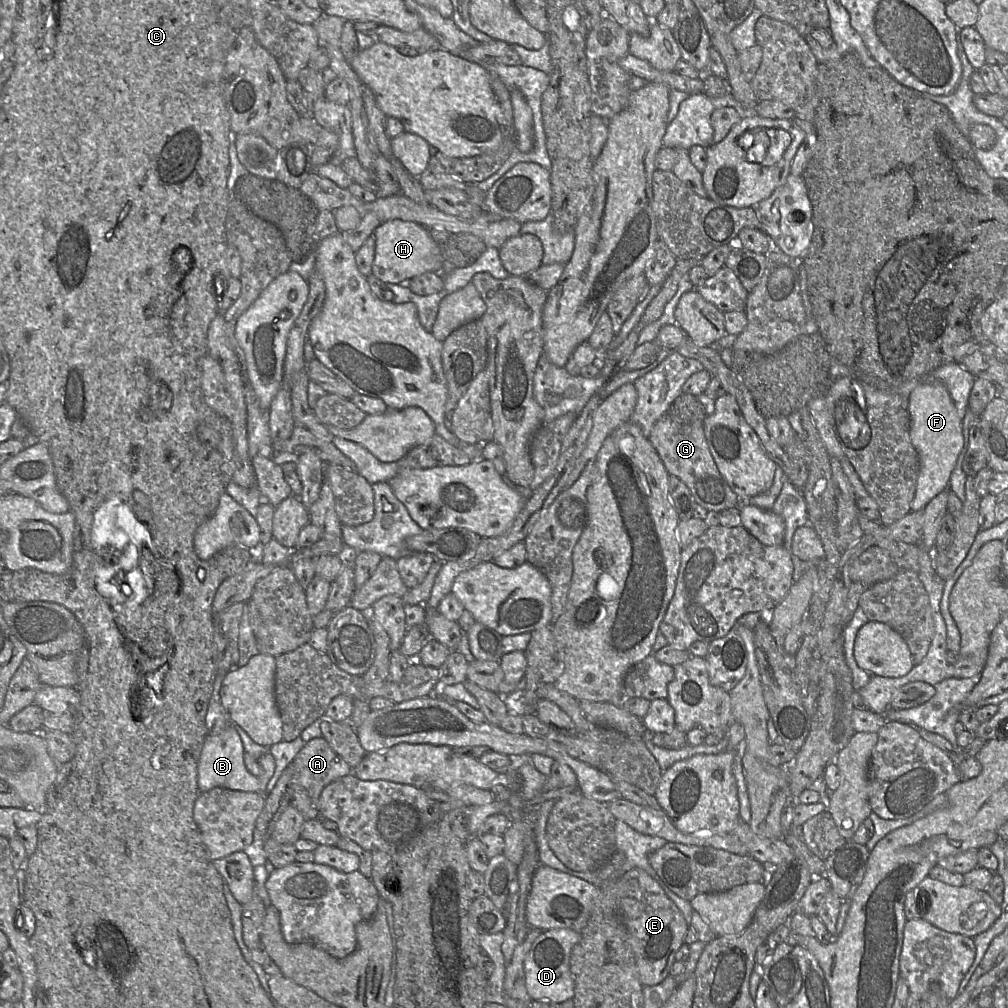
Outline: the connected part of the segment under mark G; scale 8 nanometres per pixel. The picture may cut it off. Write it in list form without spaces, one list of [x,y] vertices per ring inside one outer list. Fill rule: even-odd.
[[[664,414],[654,424],[647,438],[659,454],[669,475],[676,476],[685,483],[697,504],[708,511],[718,513],[738,506],[739,497],[720,474],[710,452],[703,422],[676,422],[668,414]]]

